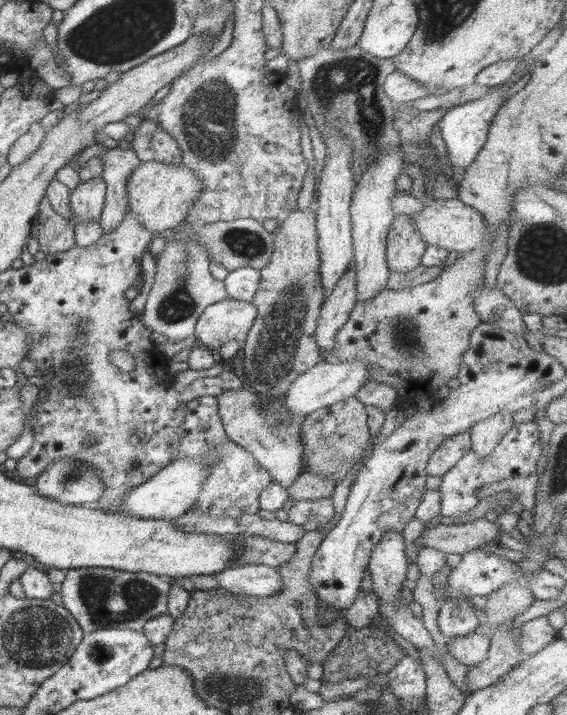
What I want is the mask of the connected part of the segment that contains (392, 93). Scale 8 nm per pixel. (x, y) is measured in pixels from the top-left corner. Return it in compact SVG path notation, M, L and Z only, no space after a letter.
M392 71L383 82L383 89L388 99L395 104L404 104L430 96L427 88L398 71Z

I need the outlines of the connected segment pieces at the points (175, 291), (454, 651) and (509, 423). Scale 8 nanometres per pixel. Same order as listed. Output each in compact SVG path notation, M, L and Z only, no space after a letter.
M196 222L180 224L171 232L165 233L166 248L158 254L156 275L148 301L139 320L150 332L168 337L168 341L178 342L195 335L195 326L199 317L208 306L228 299L223 281L214 279L210 273L208 251L195 240L195 230L200 227Z
M478 632L463 637L454 637L447 642L449 653L468 667L477 665L487 657L491 637L485 637Z
M498 412L492 418L481 420L468 431L471 437L471 449L479 458L487 458L496 449L500 440L515 425L512 412Z

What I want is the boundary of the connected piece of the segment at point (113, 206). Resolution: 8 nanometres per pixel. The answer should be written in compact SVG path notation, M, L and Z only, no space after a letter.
M119 146L108 149L99 159L103 164L101 177L107 184L105 205L99 218L104 235L114 232L125 219L125 211L128 207L126 181L134 169L143 162L133 148L121 149Z

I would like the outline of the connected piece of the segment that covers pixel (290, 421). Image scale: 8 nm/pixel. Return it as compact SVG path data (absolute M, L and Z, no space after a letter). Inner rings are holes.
M244 388L224 391L217 395L217 399L219 415L222 418L228 439L256 458L260 466L263 466L271 474L274 483L287 489L305 470L305 464L303 463L304 445L302 445L302 439L300 439L301 421L305 417L300 416L300 414L295 416L291 414L285 407L284 395L278 398L262 397L260 394L250 392L249 388Z

